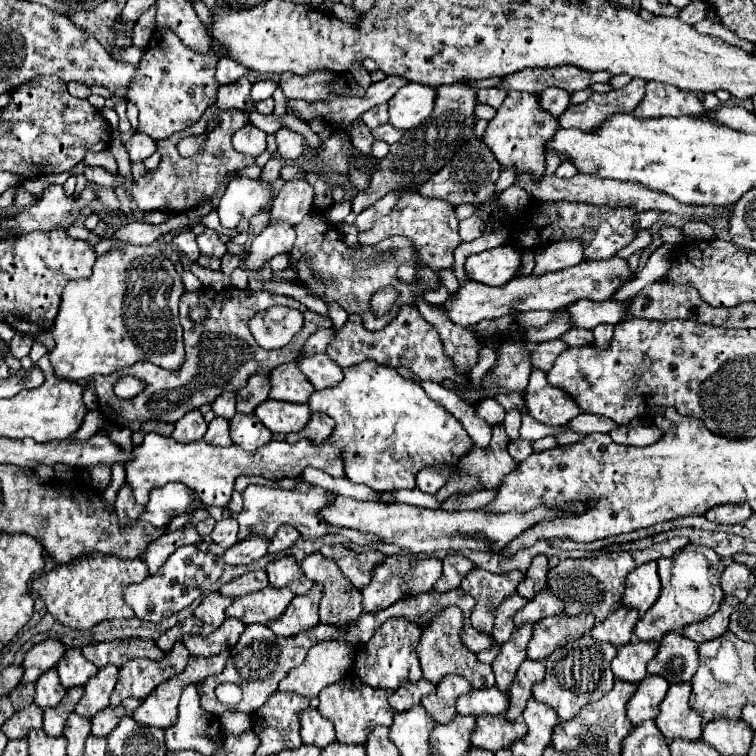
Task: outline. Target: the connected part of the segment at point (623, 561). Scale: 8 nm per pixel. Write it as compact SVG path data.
M675 536L667 542L661 544L653 544L645 550L635 550L635 552L619 552L619 554L603 554L599 558L567 558L563 562L559 562L555 568L549 570L547 574L547 586L565 602L565 612L575 616L575 614L583 614L589 612L597 618L597 622L605 620L607 614L615 608L621 606L621 596L623 596L623 586L625 586L625 576L651 560L659 560L661 556L675 556L675 552L679 552L685 544L689 544L687 536Z

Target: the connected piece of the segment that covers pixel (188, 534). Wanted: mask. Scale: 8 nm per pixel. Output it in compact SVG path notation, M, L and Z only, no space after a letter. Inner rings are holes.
M183 526L179 530L171 530L167 534L163 534L159 540L155 540L155 544L151 544L151 548L147 548L147 556L141 556L141 558L147 562L149 572L155 574L177 548L181 548L185 544L201 542L201 540L203 538L197 534L195 526Z

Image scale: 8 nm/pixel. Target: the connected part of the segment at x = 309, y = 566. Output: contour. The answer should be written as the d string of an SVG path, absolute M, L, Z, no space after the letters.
M311 554L301 562L303 572L323 586L319 618L323 624L347 624L363 612L361 592L343 576L333 560Z

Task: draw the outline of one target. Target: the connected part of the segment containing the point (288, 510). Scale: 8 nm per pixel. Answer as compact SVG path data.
M247 486L247 490L243 492L243 510L237 516L239 520L239 540L251 538L251 536L263 536L263 538L271 538L275 536L275 530L283 524L293 526L303 538L321 538L325 534L343 534L347 540L351 540L353 544L367 544L365 536L359 530L349 530L349 528L339 528L329 524L327 520L323 520L319 516L319 512L327 506L333 504L331 498L327 498L327 490L323 490L321 486L311 486L307 492L297 492L297 490L271 490L267 486Z

